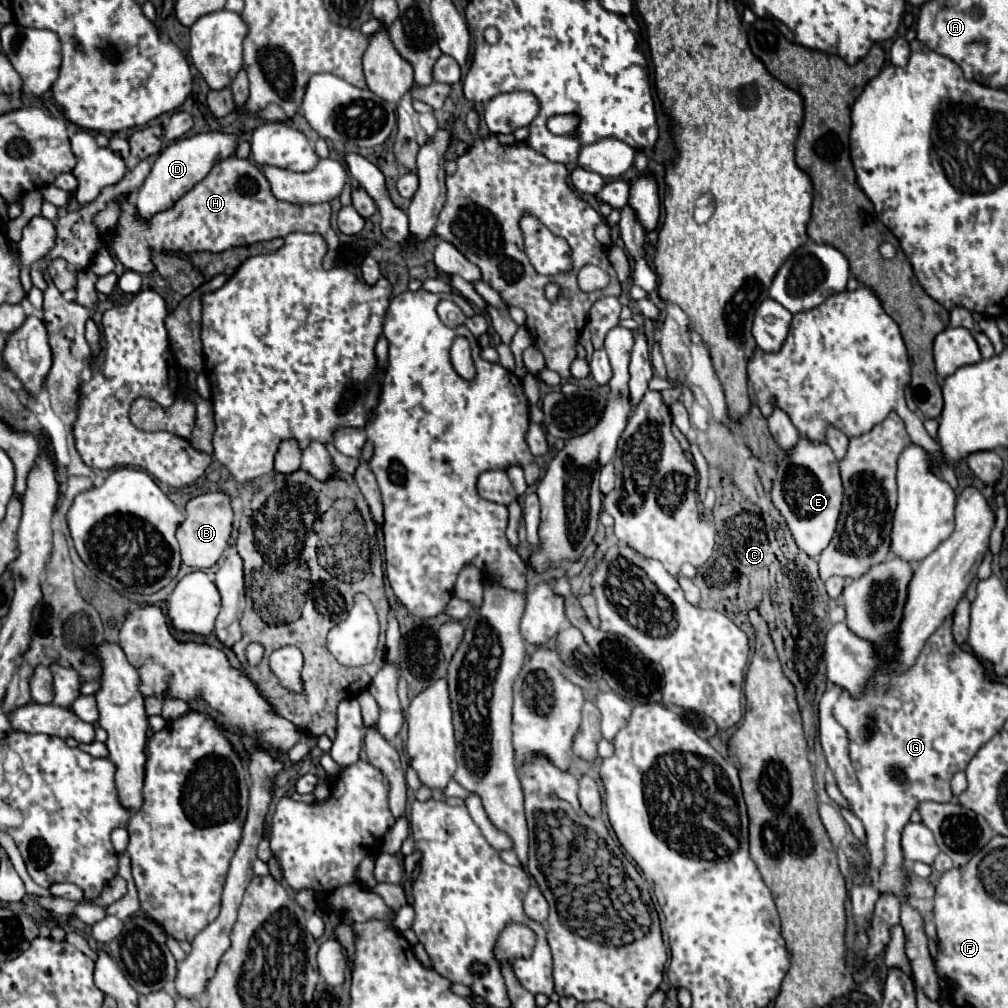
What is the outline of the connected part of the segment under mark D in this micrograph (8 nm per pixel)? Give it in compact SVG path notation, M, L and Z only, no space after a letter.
M200 133L170 143L156 159L148 179L144 181L144 185L136 195L134 201L136 215L144 221L150 221L156 213L170 209L186 191L190 191L200 179L204 179L220 159L234 155L236 141L238 139L234 135L226 135L226 133Z

